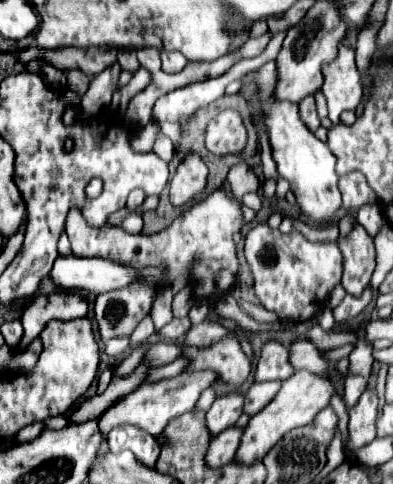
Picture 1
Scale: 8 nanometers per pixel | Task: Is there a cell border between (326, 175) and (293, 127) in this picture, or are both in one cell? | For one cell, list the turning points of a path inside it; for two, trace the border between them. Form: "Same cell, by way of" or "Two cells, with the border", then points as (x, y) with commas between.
Same cell, by way of (323, 175)

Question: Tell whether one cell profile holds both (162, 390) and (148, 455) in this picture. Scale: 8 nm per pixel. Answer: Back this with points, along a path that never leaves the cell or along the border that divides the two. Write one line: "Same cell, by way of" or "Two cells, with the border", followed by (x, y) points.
Two cells, with the border (106, 439), (110, 430), (124, 424), (139, 426), (152, 436), (157, 437)

